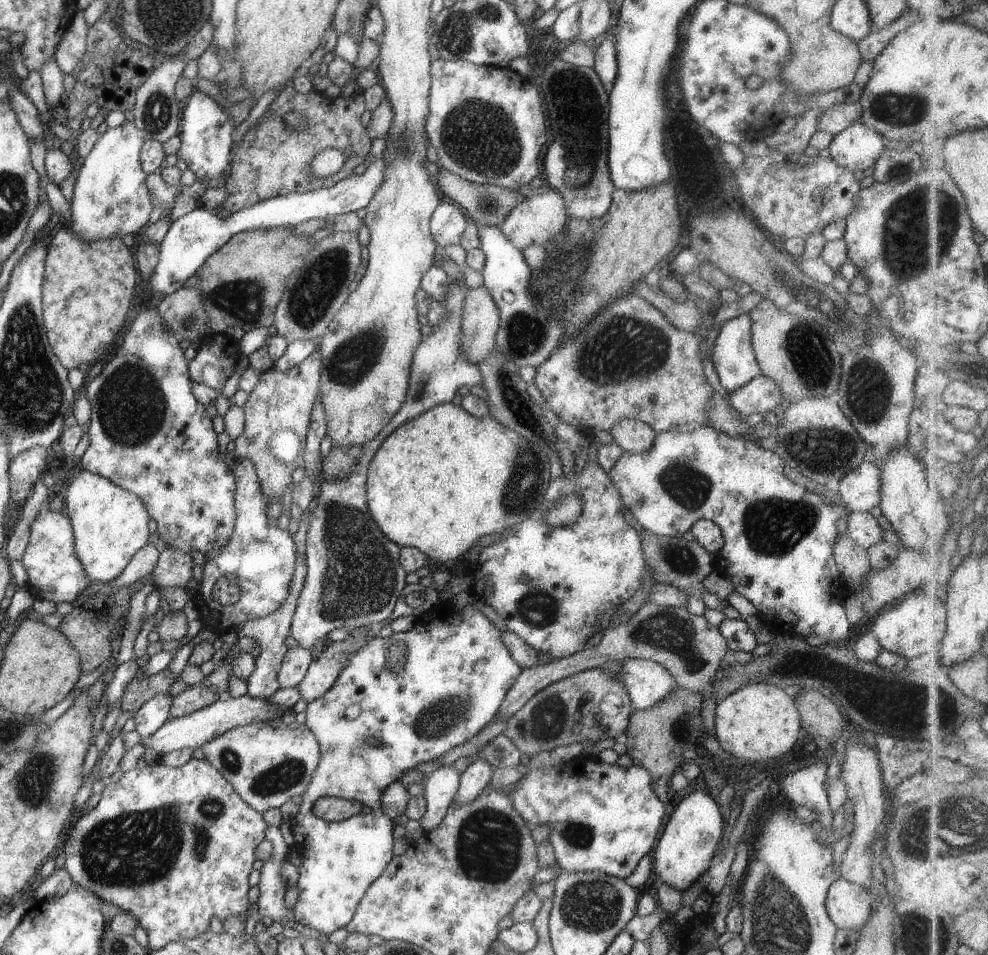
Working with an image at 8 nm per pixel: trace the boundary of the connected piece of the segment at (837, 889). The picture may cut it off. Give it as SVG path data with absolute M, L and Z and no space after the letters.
M840 877L829 886L824 906L837 929L859 931L870 916L873 899L869 892Z

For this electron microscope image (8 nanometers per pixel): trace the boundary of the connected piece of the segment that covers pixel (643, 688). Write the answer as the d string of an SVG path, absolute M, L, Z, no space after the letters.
M648 659L623 660L619 680L627 687L632 712L649 709L677 690L673 676L661 664Z

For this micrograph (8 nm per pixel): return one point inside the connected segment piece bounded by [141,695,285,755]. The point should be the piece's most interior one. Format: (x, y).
(192, 730)

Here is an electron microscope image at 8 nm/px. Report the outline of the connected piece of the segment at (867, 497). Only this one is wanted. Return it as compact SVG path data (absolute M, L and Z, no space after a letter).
M864 461L843 476L834 490L850 511L868 512L878 506L879 470L871 461Z

